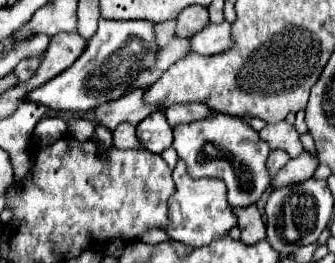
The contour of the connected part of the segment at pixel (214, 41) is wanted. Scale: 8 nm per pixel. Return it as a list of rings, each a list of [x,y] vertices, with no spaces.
[[[224,22],[224,24],[210,24],[208,28],[200,30],[192,40],[192,50],[204,56],[212,56],[212,54],[222,54],[226,50],[230,50],[234,46],[234,38],[232,38],[232,24]]]

